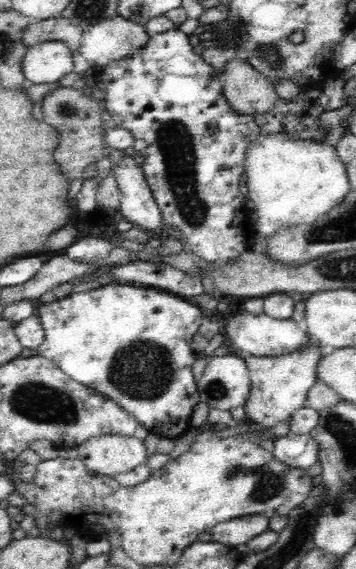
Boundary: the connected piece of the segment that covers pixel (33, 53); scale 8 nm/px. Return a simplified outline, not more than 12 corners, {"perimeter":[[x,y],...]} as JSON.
{"perimeter":[[64,42],[27,48],[20,68],[33,85],[57,83],[73,72]]}

